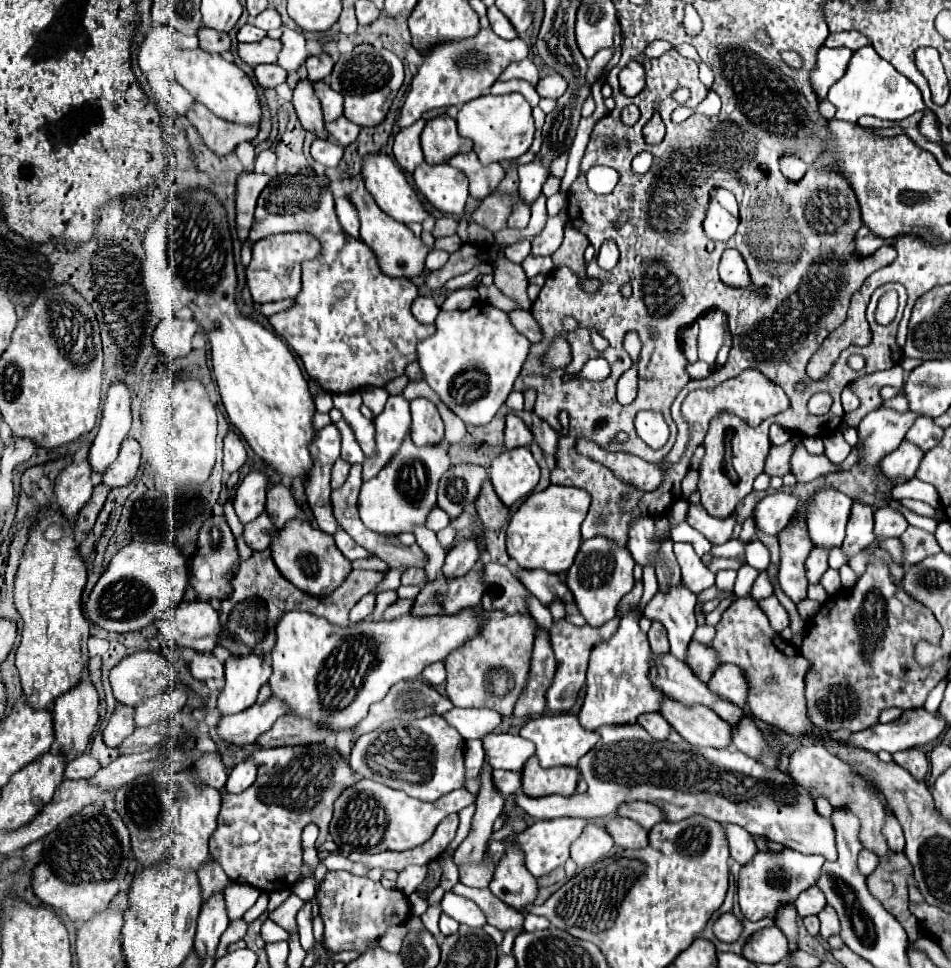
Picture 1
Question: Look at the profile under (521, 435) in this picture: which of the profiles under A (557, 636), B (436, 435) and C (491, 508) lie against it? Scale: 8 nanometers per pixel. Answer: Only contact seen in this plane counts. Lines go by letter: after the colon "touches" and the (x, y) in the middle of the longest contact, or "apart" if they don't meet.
A: apart
B: apart
C: apart

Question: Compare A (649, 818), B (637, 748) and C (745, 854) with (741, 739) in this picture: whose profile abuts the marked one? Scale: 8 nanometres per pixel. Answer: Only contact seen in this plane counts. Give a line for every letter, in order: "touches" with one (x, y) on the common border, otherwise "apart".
A: apart
B: touches (745, 754)
C: apart

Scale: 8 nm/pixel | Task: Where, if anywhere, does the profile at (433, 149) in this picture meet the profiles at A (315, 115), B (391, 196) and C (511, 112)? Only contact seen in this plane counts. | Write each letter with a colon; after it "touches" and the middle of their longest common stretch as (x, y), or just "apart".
A: apart
B: apart
C: touches (461, 134)

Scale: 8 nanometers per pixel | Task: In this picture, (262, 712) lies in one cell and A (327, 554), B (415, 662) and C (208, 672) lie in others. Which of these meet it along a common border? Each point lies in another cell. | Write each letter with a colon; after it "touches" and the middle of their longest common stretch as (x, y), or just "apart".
A: apart
B: touches (283, 702)
C: apart

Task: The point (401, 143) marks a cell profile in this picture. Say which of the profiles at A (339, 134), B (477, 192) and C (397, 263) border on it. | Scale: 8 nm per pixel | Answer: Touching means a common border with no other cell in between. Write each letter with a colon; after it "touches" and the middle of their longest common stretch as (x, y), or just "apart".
A: apart
B: apart
C: apart

